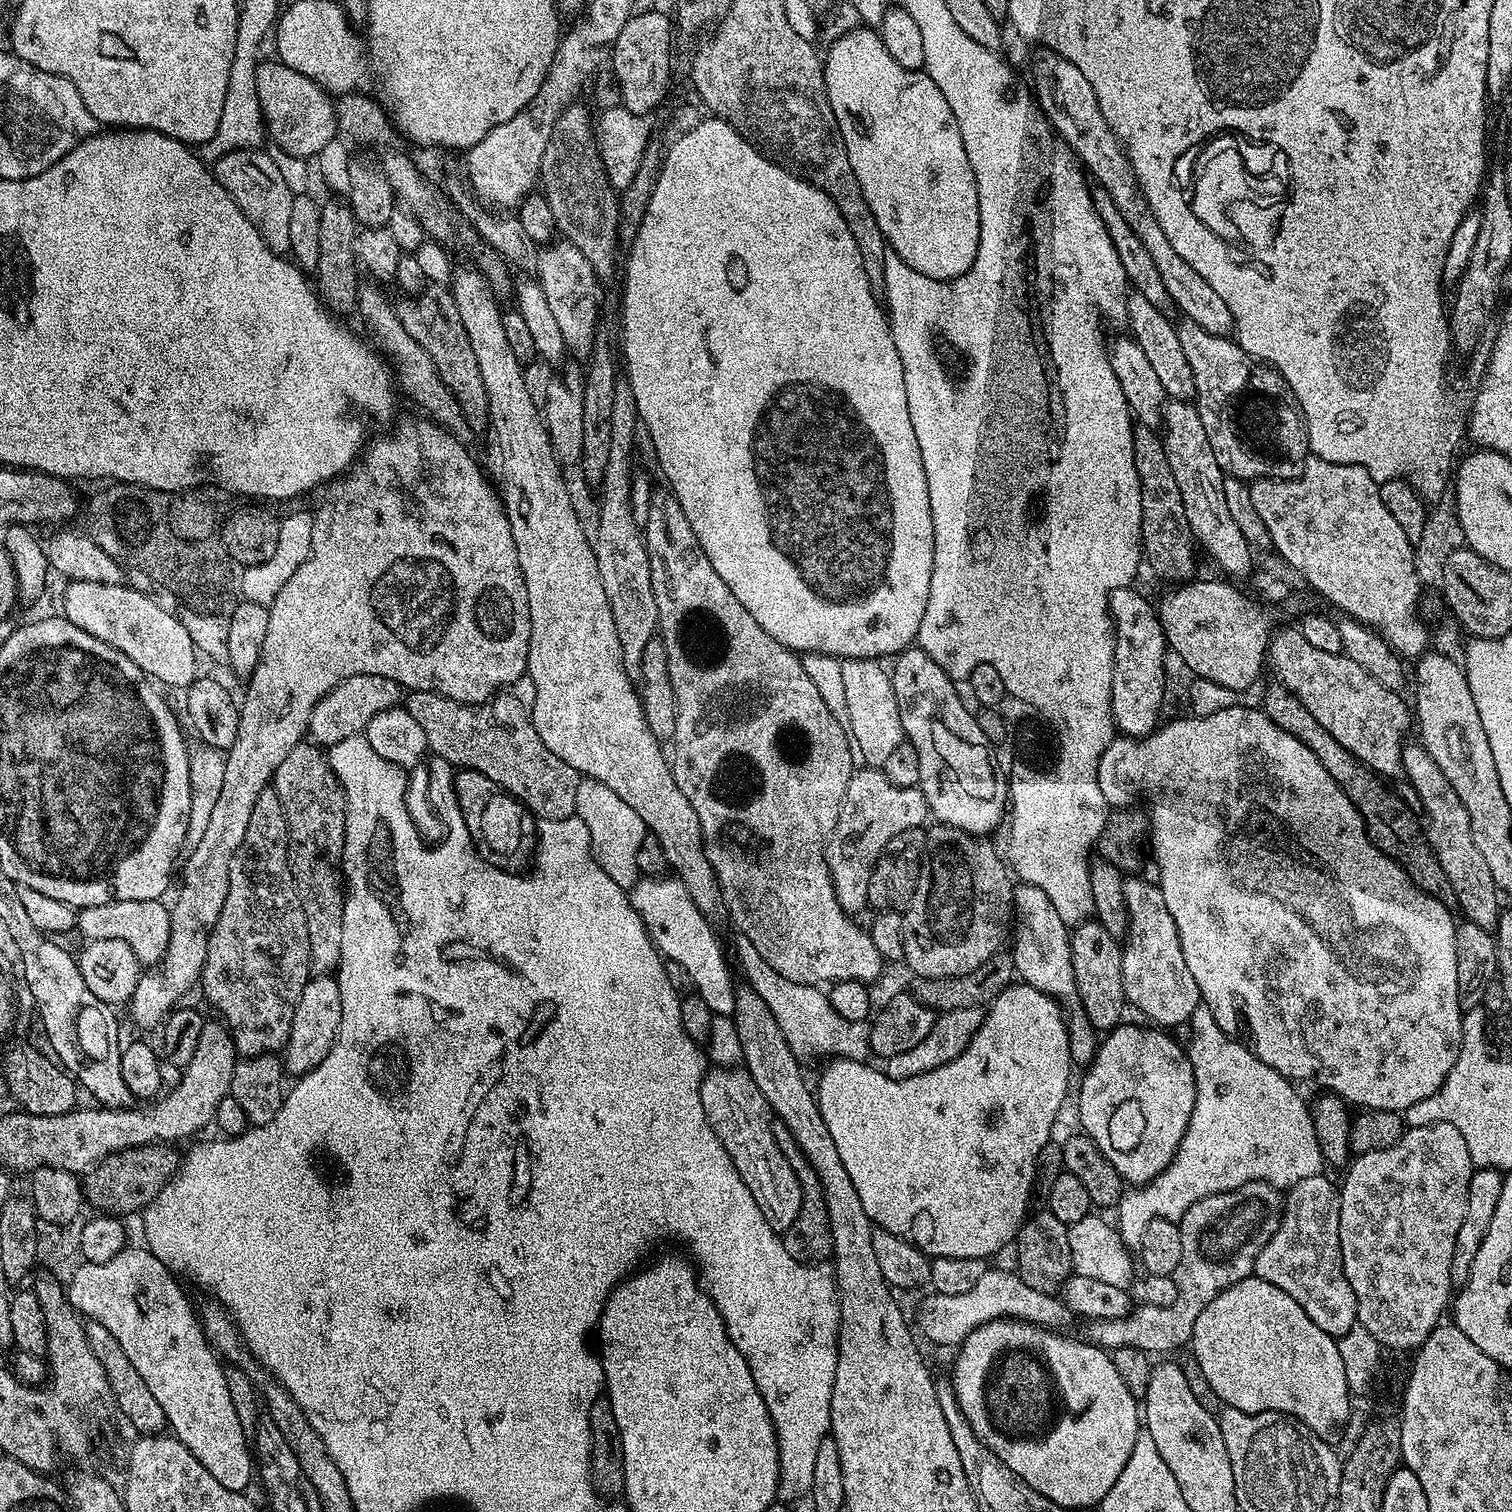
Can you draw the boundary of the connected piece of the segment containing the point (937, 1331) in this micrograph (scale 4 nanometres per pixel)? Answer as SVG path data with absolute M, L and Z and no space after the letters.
M988 1270L983 1274L982 1278L975 1283L974 1288L966 1292L966 1294L929 1294L920 1304L920 1328L924 1331L924 1336L928 1340L933 1340L936 1344L941 1344L944 1348L955 1349L964 1343L964 1339L972 1332L973 1327L982 1326L991 1320L1002 1320L1005 1318L1015 1318L1018 1320L1026 1320L1029 1324L1039 1324L1047 1326L1053 1330L1068 1330L1074 1322L1074 1315L1067 1306L1059 1299L1053 1298L1047 1292L1039 1292L1030 1286L1026 1286L1026 1282L1021 1280L1015 1271L994 1272Z

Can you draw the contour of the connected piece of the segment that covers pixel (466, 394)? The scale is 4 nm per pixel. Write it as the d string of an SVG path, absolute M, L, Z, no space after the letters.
M428 286L415 298L400 298L395 301L398 318L410 337L424 347L436 364L436 370L445 385L460 400L465 418L473 426L487 425L488 395L482 384L482 370L478 358L474 358L474 346L470 346L470 334L462 326L462 314L454 302L451 291L444 286Z

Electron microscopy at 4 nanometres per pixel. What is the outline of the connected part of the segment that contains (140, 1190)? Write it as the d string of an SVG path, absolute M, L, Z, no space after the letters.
M167 1143L143 1144L137 1148L127 1148L121 1152L115 1152L100 1161L95 1168L89 1168L82 1176L82 1196L96 1207L95 1211L117 1218L127 1217L127 1212L139 1213L148 1207L148 1203L157 1196L166 1185L172 1182L172 1177L180 1170L181 1153L175 1152L175 1147Z

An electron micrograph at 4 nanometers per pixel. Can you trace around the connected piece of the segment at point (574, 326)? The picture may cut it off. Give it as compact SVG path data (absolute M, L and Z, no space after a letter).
M563 238L553 239L540 248L540 256L536 259L535 279L542 286L542 294L546 294L546 302L554 319L562 330L564 347L577 356L582 362L592 355L592 348L598 339L596 323L600 320L600 284L594 266L586 262L586 256L578 246L574 246Z

